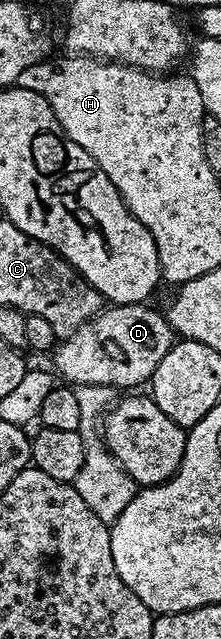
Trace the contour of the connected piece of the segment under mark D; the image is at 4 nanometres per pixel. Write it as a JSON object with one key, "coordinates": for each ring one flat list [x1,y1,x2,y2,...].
{"coordinates":[[136,302,134,304,124,304,124,305,115,305,109,306,104,310,101,310,100,314,96,317,92,317,91,320,87,321,86,324,83,324,82,327,78,329,74,333,74,335,70,338,65,338,61,340,55,351,53,352,54,355,54,367,53,370,59,375,59,373,63,376,61,377,65,382,75,386,82,386,82,385,109,385,113,389,119,389,119,387,136,387,142,383,147,384,157,369,158,364,166,357,169,351,172,349,176,342,176,333,172,329,171,325,166,319,166,316,163,312,159,313,152,309,151,304,145,302]]}

